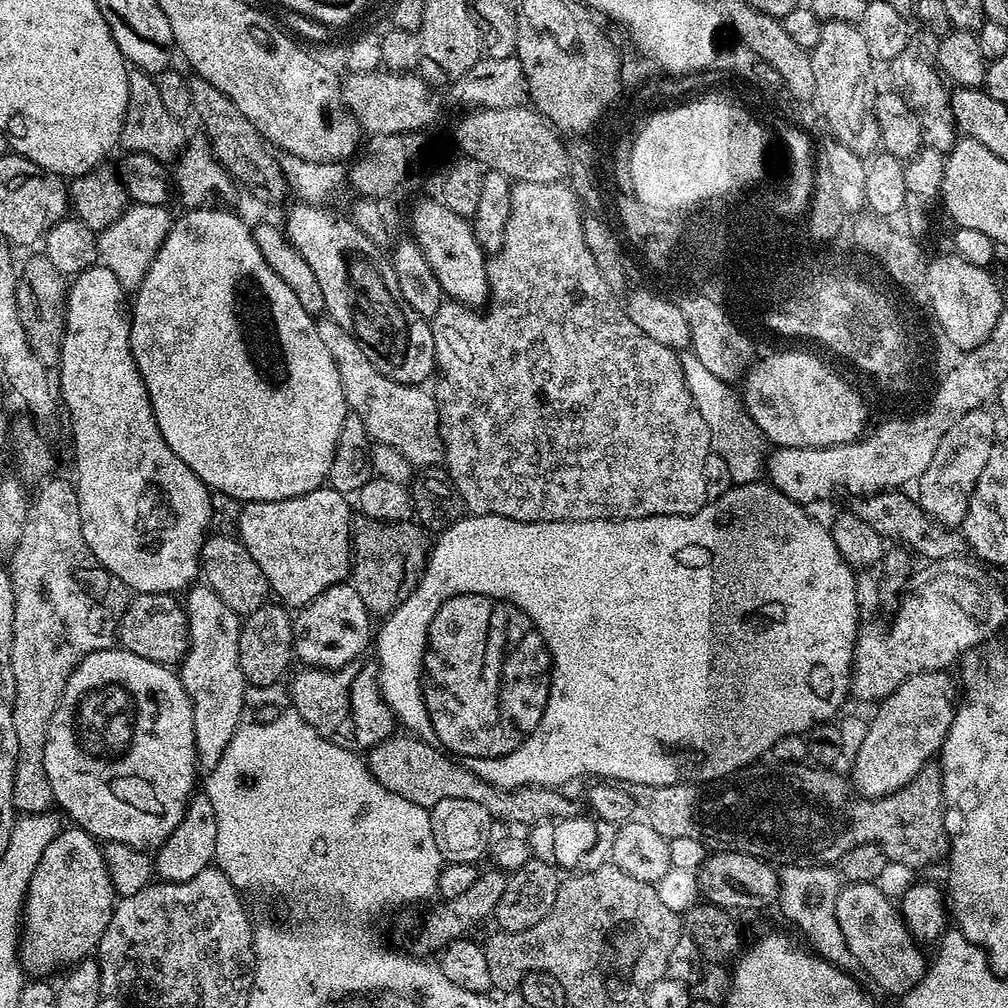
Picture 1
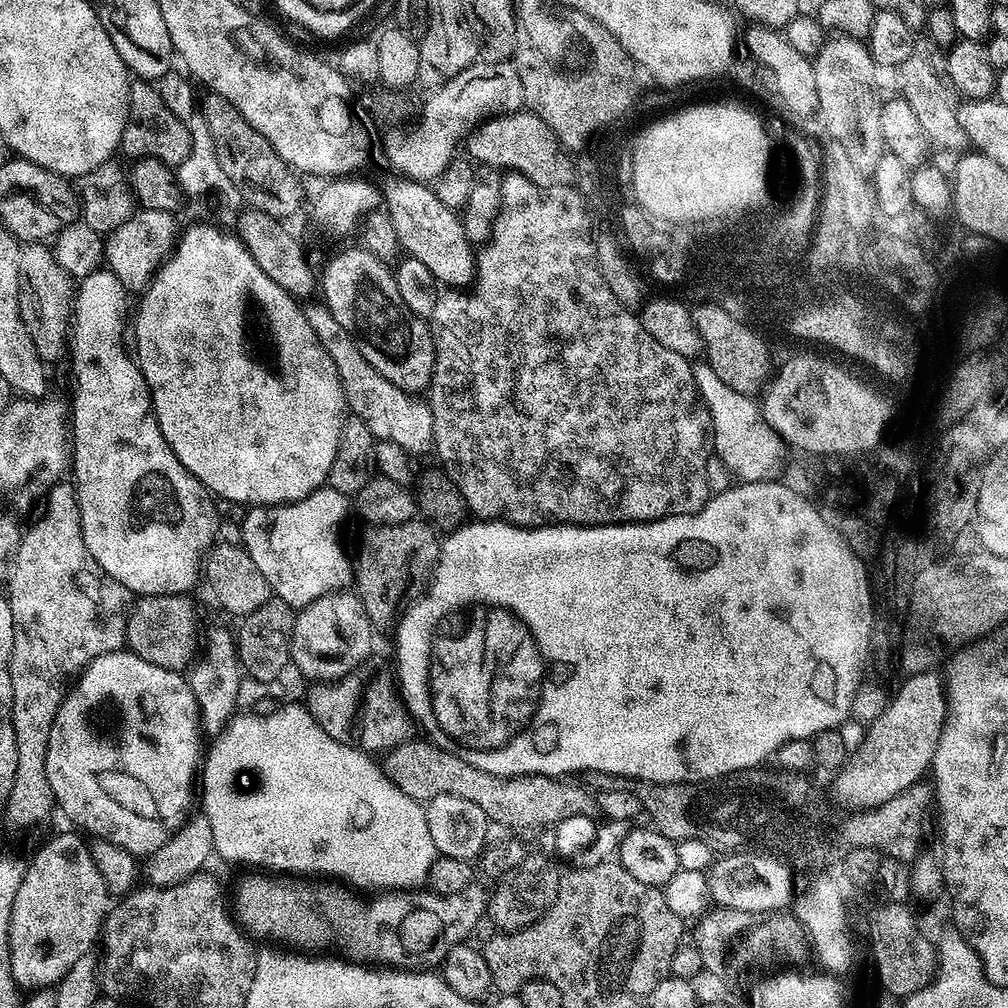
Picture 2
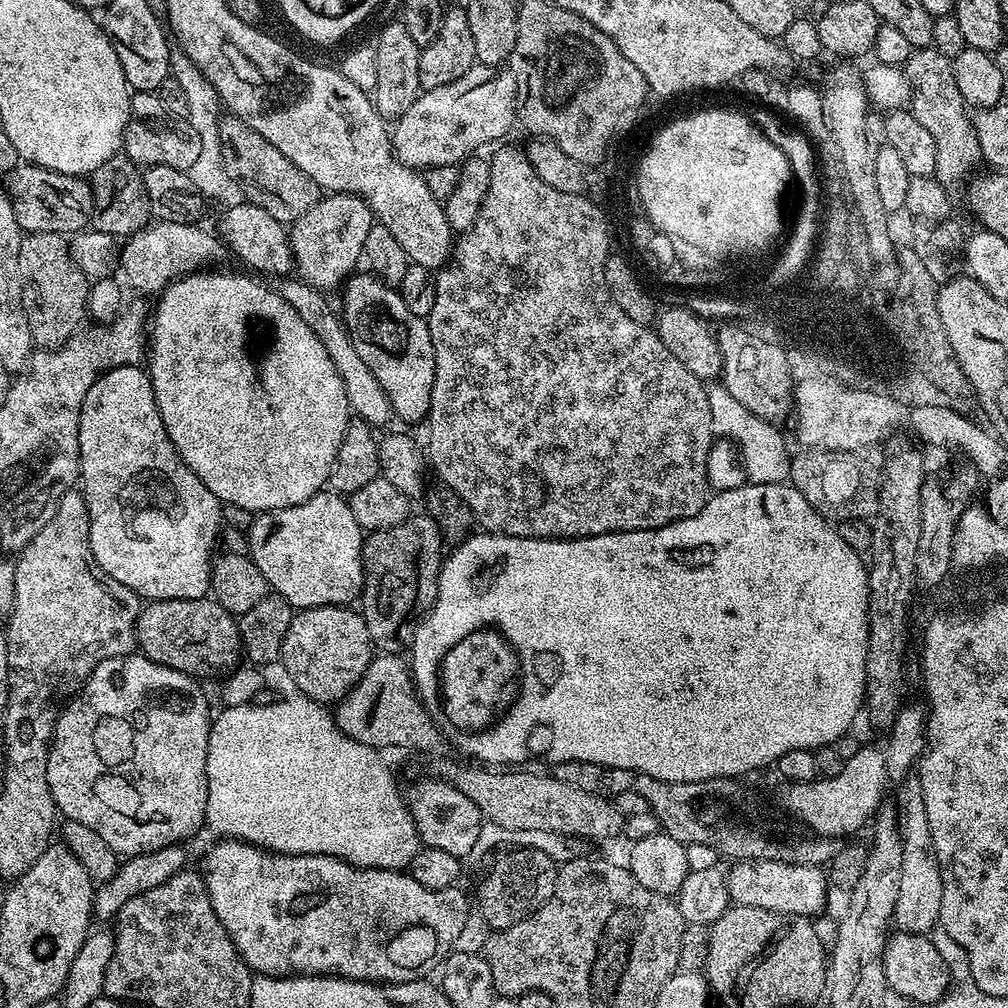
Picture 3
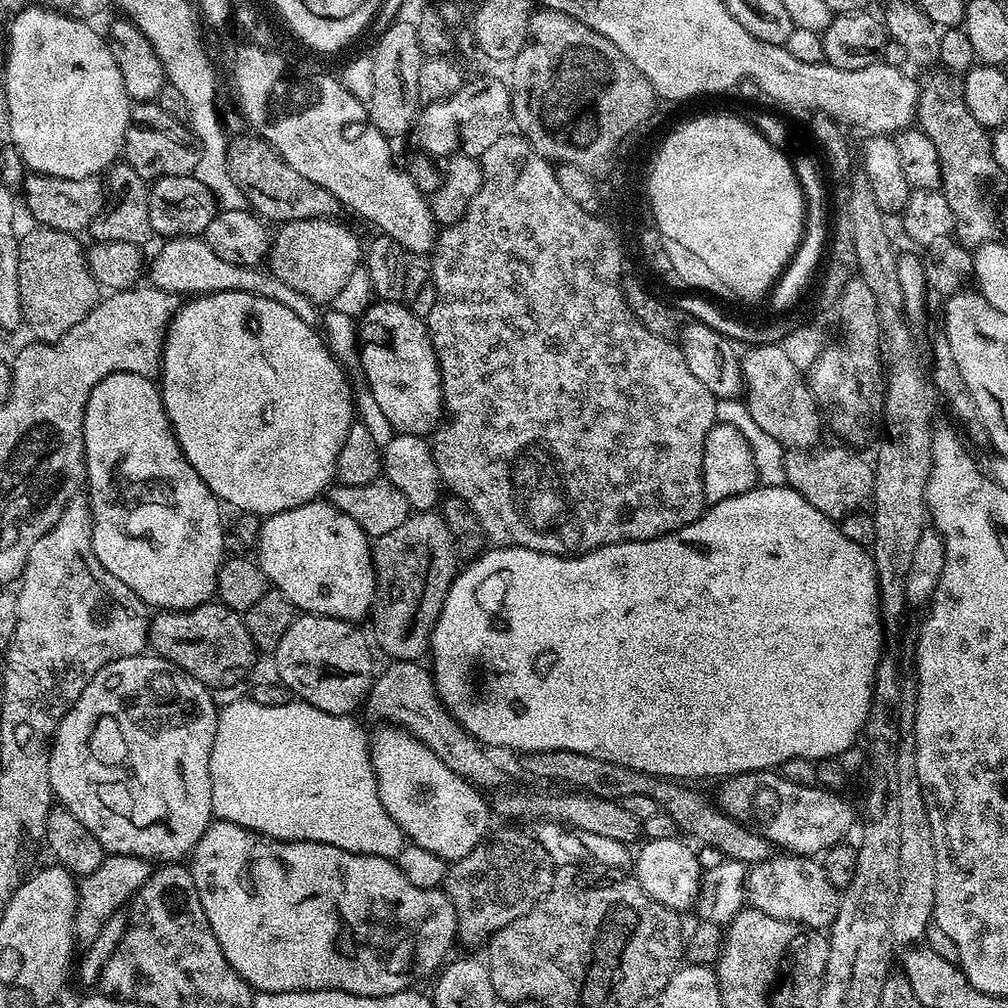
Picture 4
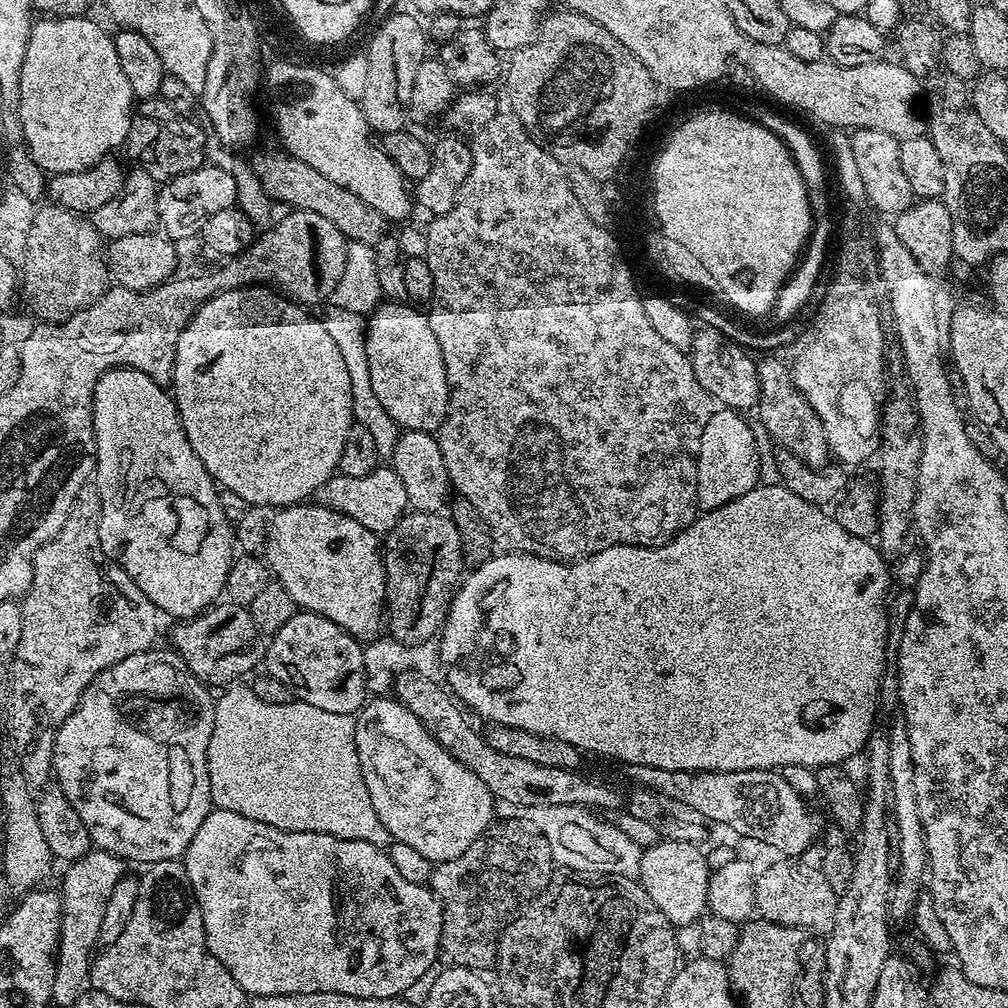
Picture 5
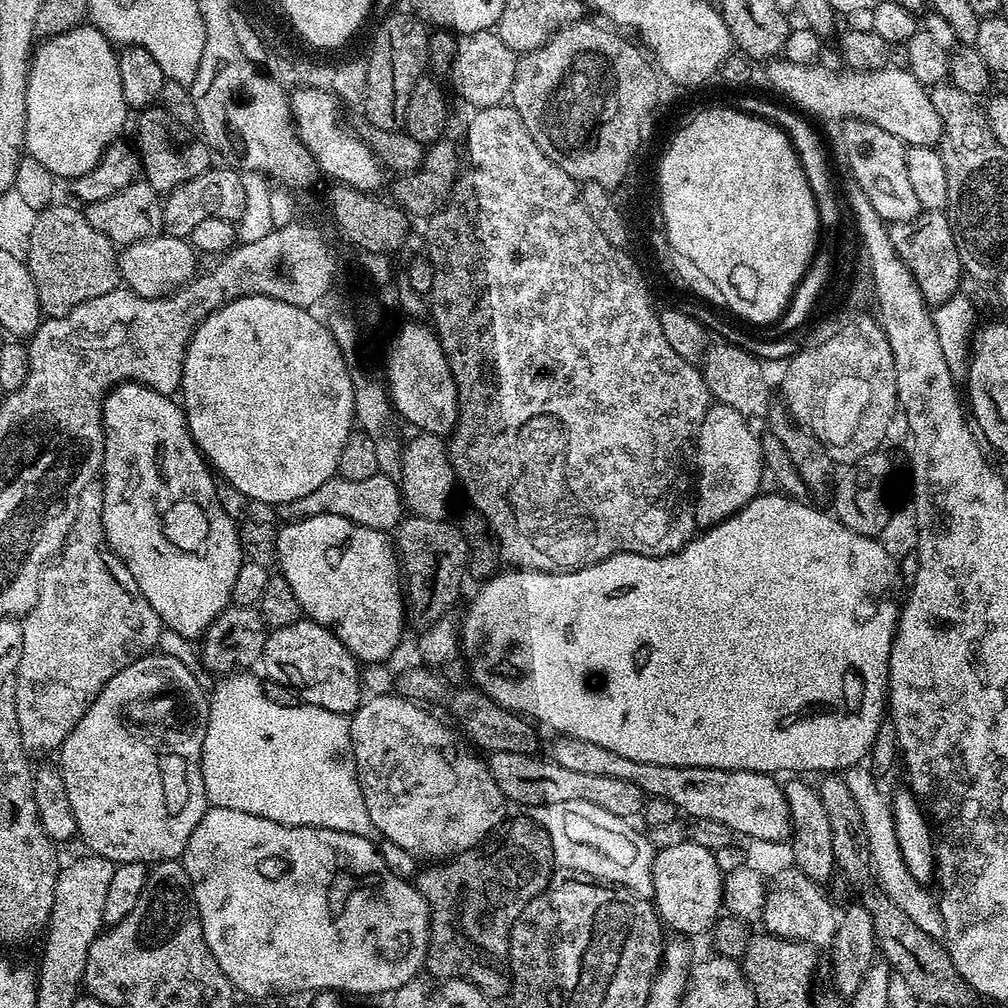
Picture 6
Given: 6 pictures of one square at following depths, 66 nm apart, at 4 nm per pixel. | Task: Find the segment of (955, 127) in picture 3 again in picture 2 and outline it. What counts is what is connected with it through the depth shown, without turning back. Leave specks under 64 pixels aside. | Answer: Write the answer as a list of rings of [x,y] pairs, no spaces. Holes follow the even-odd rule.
[[[927,38],[917,39],[913,43],[909,56],[906,57],[904,72],[901,72],[906,102],[914,109],[918,123],[922,130],[926,130],[926,138],[933,149],[940,152],[961,151],[960,144],[965,143],[964,134],[960,131],[958,110],[962,97],[957,92],[954,82],[950,82],[948,73],[948,58],[945,49],[939,48],[933,40]]]

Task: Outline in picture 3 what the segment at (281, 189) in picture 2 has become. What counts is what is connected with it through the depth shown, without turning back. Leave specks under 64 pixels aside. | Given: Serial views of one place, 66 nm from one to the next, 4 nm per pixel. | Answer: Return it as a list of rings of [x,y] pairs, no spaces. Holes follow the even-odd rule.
[[[231,114],[220,117],[218,126],[218,142],[222,142],[222,162],[226,166],[226,174],[234,178],[241,197],[254,206],[262,206],[266,214],[278,218],[286,226],[292,225],[310,206],[322,199],[322,189],[315,184],[278,146],[270,146],[262,134],[258,134],[242,118]]]

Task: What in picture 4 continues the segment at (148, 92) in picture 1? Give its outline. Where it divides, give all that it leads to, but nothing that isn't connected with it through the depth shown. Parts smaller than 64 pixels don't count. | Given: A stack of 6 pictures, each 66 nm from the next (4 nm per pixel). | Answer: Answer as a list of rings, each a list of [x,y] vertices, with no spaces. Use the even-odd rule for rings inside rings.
[[[136,102],[132,105],[132,123],[126,130],[122,160],[145,182],[163,176],[190,176],[200,161],[198,141],[185,121],[176,120],[157,102]]]

